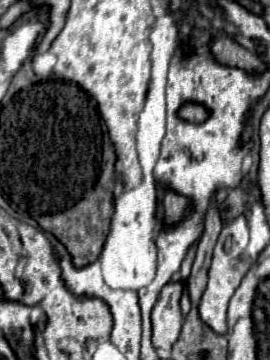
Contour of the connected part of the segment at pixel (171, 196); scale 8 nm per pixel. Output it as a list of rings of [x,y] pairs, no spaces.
[[[166,191],[162,197],[162,211],[166,223],[176,223],[178,219],[184,217],[188,209],[188,199],[182,195],[176,195],[174,191]]]

